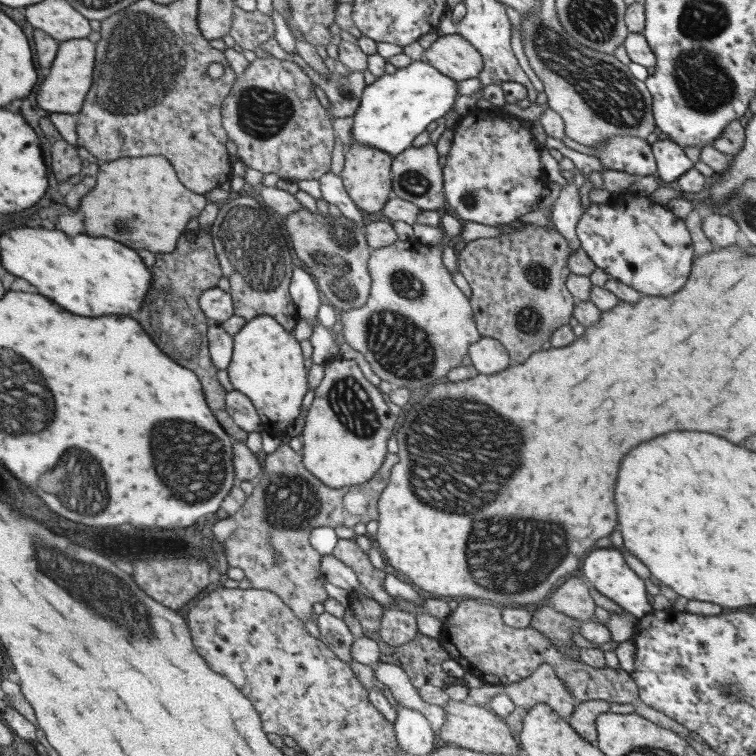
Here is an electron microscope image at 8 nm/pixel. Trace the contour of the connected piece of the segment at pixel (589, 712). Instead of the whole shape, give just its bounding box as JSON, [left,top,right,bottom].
[566,700,609,744]

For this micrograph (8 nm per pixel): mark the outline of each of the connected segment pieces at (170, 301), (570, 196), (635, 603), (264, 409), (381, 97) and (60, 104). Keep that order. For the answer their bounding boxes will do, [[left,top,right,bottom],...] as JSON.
[[133,228,226,412],[549,169,586,252],[581,548,653,619],[226,315,307,422],[349,61,457,157],[37,38,94,116]]

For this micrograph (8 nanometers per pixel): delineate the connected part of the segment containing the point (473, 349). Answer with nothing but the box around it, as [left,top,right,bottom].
[467,336,511,374]

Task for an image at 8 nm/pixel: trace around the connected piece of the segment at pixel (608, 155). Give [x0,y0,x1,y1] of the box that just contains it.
[589,136,656,178]

